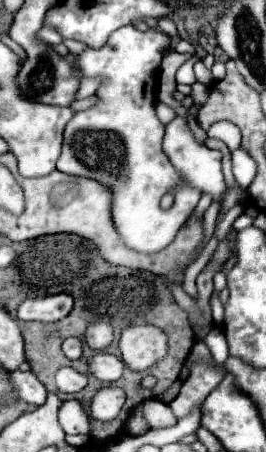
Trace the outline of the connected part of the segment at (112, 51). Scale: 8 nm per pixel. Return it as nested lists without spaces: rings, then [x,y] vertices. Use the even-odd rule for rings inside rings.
[[[134,26],[116,30],[104,48],[84,50],[76,58],[76,66],[84,76],[104,76],[104,84],[98,90],[100,100],[82,112],[76,112],[64,130],[62,154],[56,170],[94,178],[114,190],[114,224],[122,234],[126,246],[142,254],[152,254],[166,248],[180,226],[200,200],[200,192],[192,188],[162,152],[164,124],[156,118],[156,70],[164,52],[170,46],[170,38],[160,30],[140,32]],[[174,192],[174,206],[170,210],[160,208],[160,198]]]

